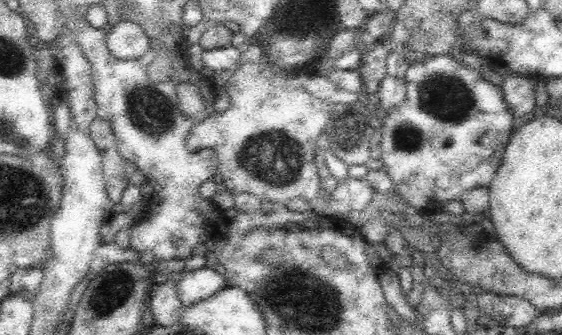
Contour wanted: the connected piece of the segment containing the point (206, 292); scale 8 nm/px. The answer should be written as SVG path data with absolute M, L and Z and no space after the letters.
M205 266L192 271L184 270L181 280L175 283L179 300L188 307L225 287L226 278L223 278L220 269Z

